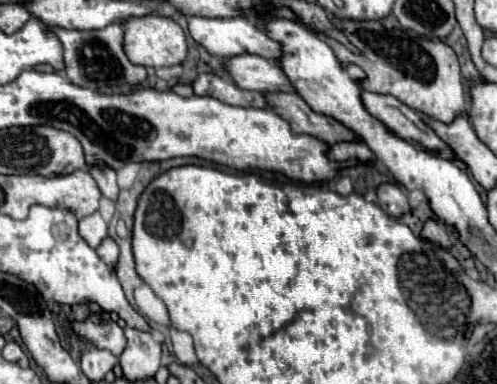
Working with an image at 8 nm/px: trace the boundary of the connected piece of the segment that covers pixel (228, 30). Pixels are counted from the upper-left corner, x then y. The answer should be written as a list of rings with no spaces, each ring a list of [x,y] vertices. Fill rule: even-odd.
[[[190,17],[188,19],[188,31],[190,37],[200,43],[210,55],[216,57],[232,57],[240,53],[256,53],[266,59],[278,59],[280,47],[276,41],[268,39],[268,35],[250,19],[246,17],[234,17],[234,19],[204,19],[204,17]]]

